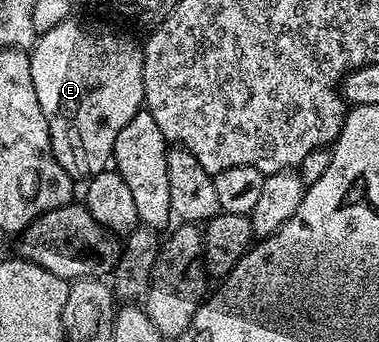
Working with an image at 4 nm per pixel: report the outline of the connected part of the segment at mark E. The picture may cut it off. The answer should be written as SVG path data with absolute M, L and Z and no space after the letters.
M69 20L58 24L58 28L50 28L50 32L39 35L30 50L30 76L34 76L34 92L38 92L38 104L42 108L42 116L46 116L46 124L50 128L50 144L58 164L66 168L66 172L74 180L87 180L98 172L106 169L112 162L112 149L114 140L118 140L118 132L134 120L134 116L142 109L144 101L144 52L141 43L135 42L132 38L127 38L124 34L111 34L108 30L103 30L100 26L83 26L77 20Z

